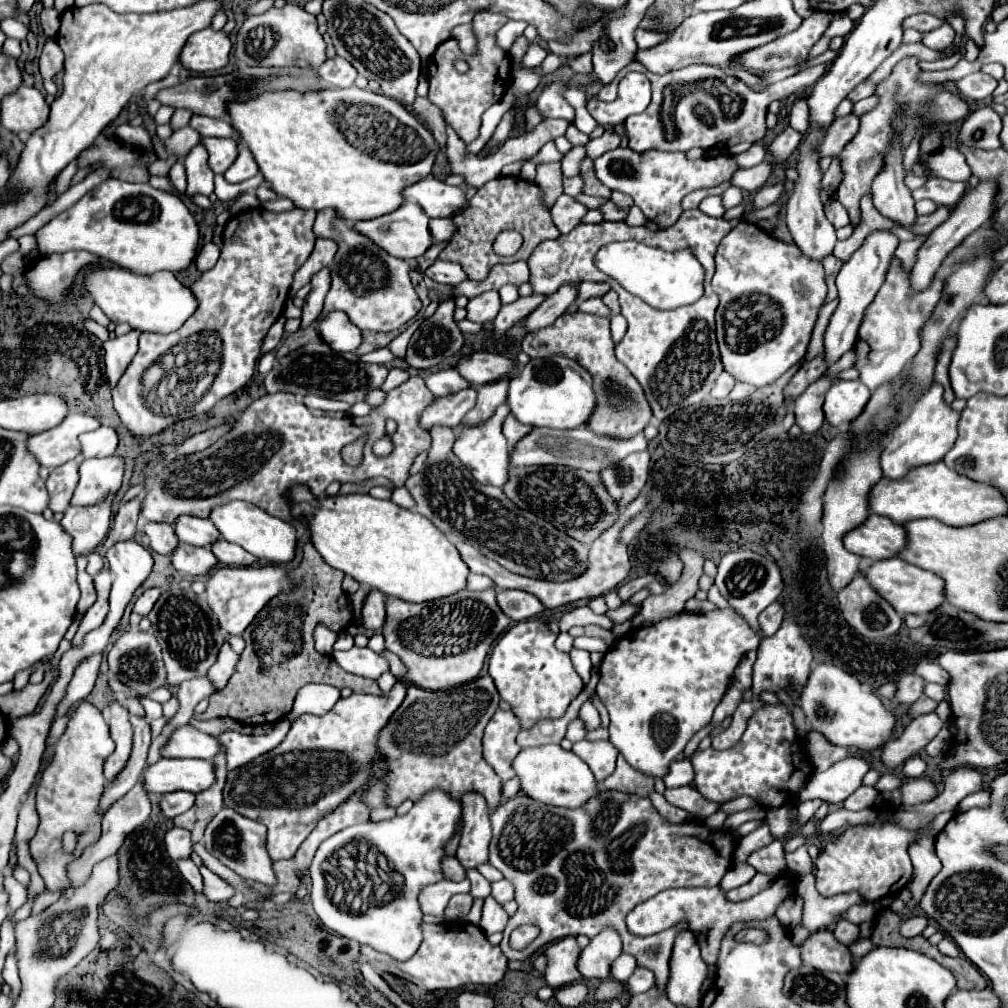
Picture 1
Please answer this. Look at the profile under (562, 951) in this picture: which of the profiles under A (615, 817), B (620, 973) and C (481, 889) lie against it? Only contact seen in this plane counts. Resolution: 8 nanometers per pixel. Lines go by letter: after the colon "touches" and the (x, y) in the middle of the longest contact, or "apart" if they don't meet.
A: touches (560, 939)
B: apart
C: apart

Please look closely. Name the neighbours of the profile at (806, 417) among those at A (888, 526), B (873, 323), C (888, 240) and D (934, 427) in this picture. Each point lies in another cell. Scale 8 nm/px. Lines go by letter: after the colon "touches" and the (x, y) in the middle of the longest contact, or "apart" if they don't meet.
A: apart
B: touches (855, 357)
C: touches (841, 356)
D: apart

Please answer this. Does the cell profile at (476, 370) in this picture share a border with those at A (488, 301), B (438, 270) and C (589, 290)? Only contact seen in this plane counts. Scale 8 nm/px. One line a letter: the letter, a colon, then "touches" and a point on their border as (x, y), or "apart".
A: apart
B: apart
C: apart

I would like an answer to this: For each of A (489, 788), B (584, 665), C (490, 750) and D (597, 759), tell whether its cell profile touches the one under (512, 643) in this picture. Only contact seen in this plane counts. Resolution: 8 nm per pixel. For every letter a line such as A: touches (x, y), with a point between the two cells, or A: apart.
A: touches (495, 685)
B: touches (575, 669)
C: touches (517, 718)
D: apart

